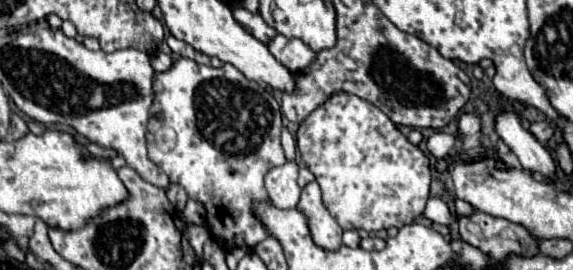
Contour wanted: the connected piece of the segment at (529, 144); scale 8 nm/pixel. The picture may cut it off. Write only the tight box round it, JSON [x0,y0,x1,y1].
[494,111,554,177]

